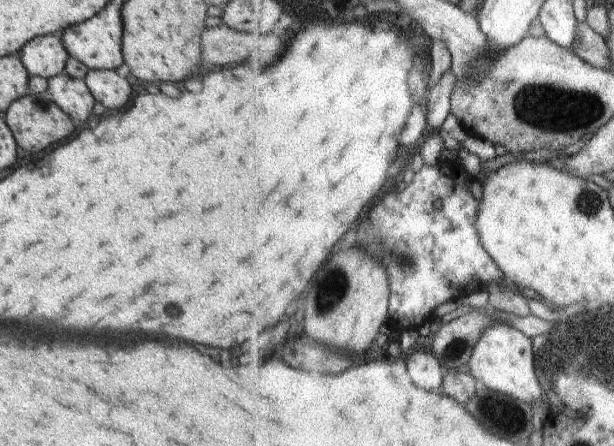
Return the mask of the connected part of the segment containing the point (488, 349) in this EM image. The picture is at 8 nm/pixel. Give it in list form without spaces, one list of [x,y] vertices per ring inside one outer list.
[[[496,323],[476,345],[475,354],[469,363],[470,373],[493,390],[514,396],[527,403],[545,402],[549,404],[548,392],[540,384],[537,371],[535,343],[534,337],[528,336],[528,333],[522,332],[519,328],[508,323]]]

